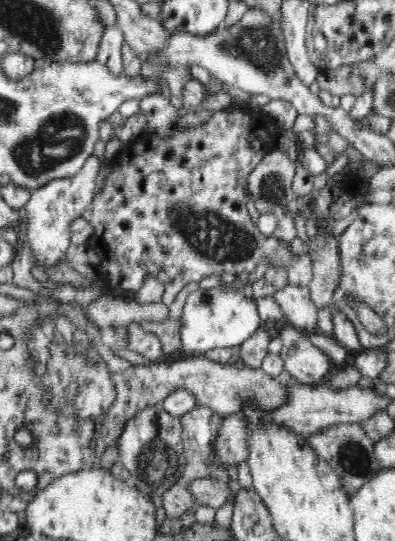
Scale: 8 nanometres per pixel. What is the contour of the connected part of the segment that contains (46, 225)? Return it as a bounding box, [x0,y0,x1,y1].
[22,155,99,271]

